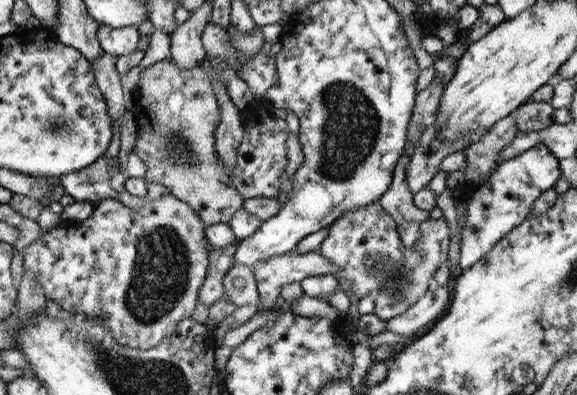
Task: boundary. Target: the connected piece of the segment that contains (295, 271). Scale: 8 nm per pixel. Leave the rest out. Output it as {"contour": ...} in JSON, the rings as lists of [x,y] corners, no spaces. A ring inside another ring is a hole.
{"contour":[[[311,251],[305,254],[296,253],[283,253],[271,256],[266,260],[261,260],[255,265],[251,266],[252,273],[256,282],[256,286],[259,293],[259,304],[257,311],[272,310],[276,298],[280,295],[281,286],[285,284],[291,284],[291,282],[299,282],[303,278],[308,276],[321,276],[329,274],[337,278],[337,268],[331,265],[323,256],[320,256],[319,252]]]}

